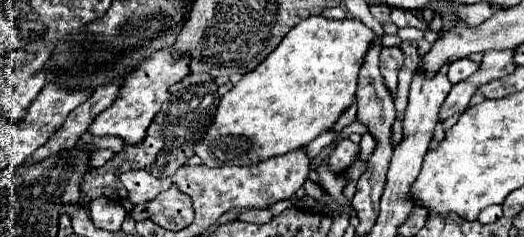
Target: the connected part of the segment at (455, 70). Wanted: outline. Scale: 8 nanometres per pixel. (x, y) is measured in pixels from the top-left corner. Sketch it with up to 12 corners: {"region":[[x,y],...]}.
{"region":[[462,58],[450,64],[446,76],[452,84],[478,70],[478,64]]}

